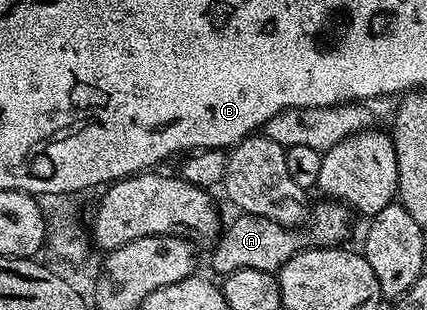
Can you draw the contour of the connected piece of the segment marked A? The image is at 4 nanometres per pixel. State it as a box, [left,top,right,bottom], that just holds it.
[211,201,352,277]

